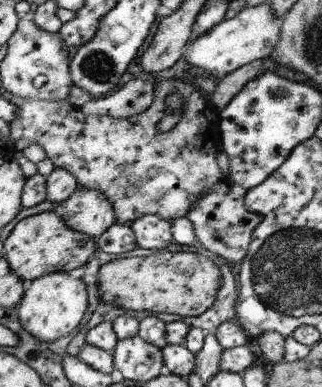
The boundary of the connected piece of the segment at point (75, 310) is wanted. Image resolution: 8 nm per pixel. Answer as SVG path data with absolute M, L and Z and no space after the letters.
M52 271L32 279L18 305L18 321L30 335L42 342L56 341L74 331L87 306L86 285L81 278L73 278L66 271Z

